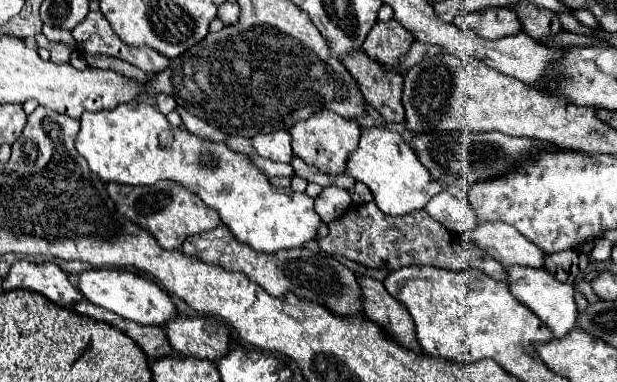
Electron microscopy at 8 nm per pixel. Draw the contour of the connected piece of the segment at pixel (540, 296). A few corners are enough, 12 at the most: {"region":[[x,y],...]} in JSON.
{"region":[[507,268],[509,288],[555,334],[577,326],[575,290],[549,272]]}

